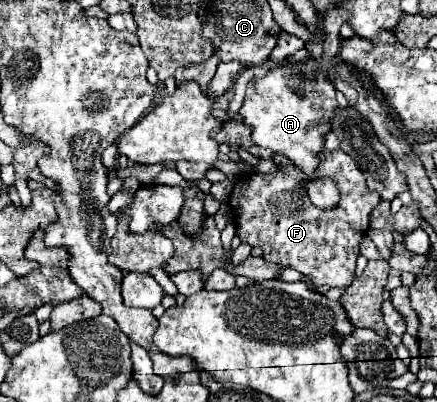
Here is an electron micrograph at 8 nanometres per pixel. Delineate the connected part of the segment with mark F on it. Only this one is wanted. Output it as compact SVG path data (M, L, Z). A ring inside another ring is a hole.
M325 150L325 154L321 156L321 166L317 166L317 174L311 178L311 180L317 180L317 178L335 180L341 198L337 208L331 208L331 210L321 210L313 202L309 202L309 196L301 186L305 182L305 174L301 174L301 170L293 166L293 162L283 158L283 154L273 154L273 162L277 164L277 172L243 174L237 178L237 182L231 188L229 206L233 210L237 236L241 238L241 242L249 246L259 246L267 262L281 264L283 268L293 268L305 274L307 278L311 278L315 286L327 286L327 288L351 286L351 282L355 280L355 262L359 256L359 242L369 228L369 216L375 210L375 206L381 202L381 196L367 188L363 174L357 170L357 162L343 150L333 150L333 152Z

